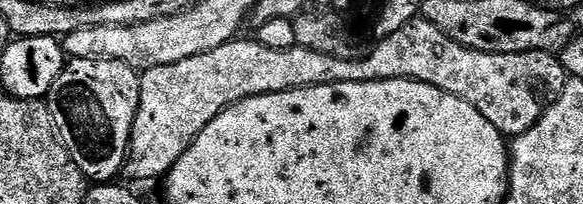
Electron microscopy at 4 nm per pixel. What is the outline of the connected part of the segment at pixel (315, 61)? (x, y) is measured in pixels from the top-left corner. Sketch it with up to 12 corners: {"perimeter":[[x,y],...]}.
{"perimeter":[[432,21],[365,59],[236,39],[153,67],[125,177],[155,181],[231,105],[405,79],[504,137],[563,93],[553,53],[486,53]]}

